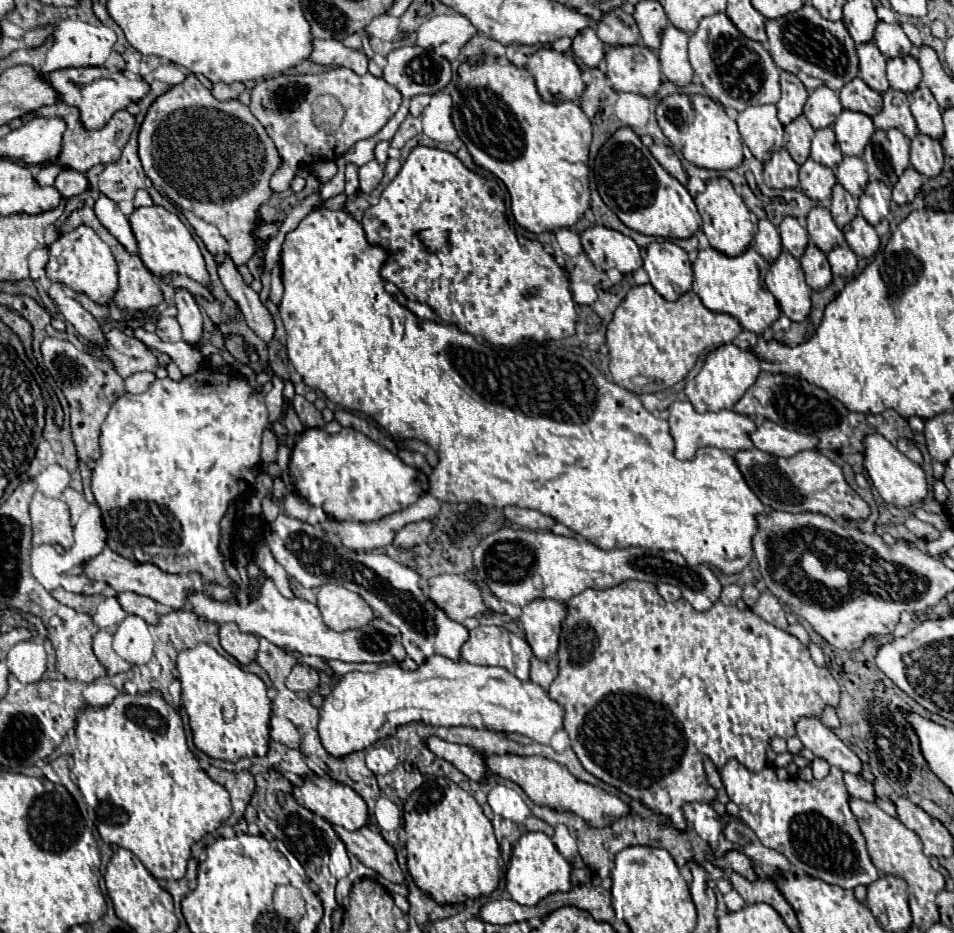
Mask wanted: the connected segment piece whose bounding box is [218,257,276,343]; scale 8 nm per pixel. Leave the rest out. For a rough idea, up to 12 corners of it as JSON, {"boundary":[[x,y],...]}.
{"boundary":[[230,257],[218,279],[246,325],[270,343],[276,331],[268,307],[248,287]]}

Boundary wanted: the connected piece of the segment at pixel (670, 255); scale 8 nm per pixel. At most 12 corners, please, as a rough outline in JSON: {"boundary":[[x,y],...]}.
{"boundary":[[668,239],[648,245],[644,271],[666,301],[692,289],[688,253]]}

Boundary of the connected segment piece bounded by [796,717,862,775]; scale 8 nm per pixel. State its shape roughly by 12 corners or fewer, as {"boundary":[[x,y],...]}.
{"boundary":[[814,717],[796,735],[816,757],[860,775],[860,757]]}

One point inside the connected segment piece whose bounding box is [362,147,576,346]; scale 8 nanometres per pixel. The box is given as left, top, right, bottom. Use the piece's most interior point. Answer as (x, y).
(506, 289)

